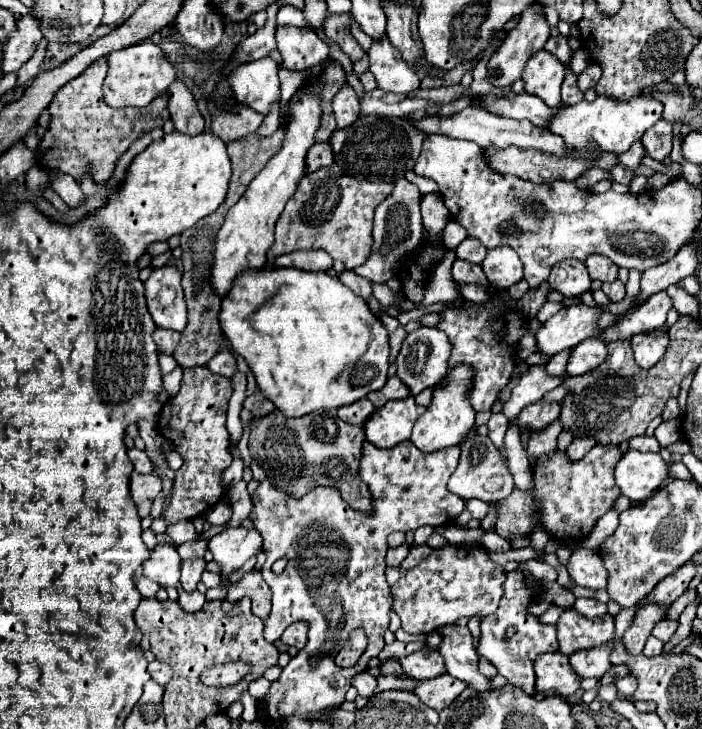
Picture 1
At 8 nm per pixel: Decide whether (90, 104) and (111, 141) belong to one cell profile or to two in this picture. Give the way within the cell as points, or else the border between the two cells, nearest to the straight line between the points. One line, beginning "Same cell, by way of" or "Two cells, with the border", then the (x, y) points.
Same cell, by way of (101, 123)

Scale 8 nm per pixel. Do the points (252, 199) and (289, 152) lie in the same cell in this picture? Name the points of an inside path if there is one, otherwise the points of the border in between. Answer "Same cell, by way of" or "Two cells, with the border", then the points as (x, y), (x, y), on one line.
Same cell, by way of (272, 175)

